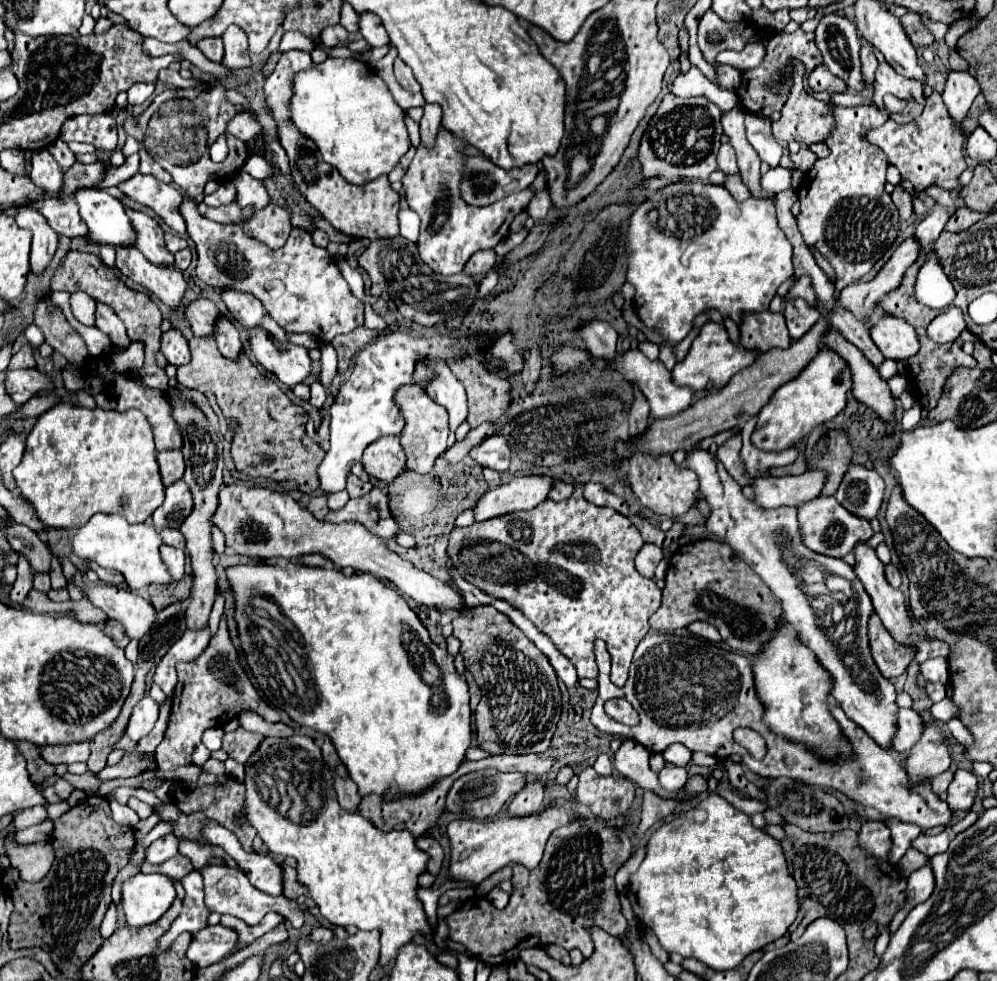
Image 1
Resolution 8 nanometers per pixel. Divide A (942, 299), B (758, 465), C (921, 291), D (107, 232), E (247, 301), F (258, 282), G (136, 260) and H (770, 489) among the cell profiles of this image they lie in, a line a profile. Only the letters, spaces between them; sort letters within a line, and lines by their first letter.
A C
B
D
E
F
G
H

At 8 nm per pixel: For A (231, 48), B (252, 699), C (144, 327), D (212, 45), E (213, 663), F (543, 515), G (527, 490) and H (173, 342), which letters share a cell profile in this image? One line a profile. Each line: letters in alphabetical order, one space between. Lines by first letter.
A
B E
C
D
F
G
H

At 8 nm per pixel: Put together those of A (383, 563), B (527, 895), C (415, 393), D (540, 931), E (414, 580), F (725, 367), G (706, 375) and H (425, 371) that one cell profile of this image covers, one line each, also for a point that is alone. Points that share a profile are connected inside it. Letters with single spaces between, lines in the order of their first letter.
A E
B D
C
F G
H

